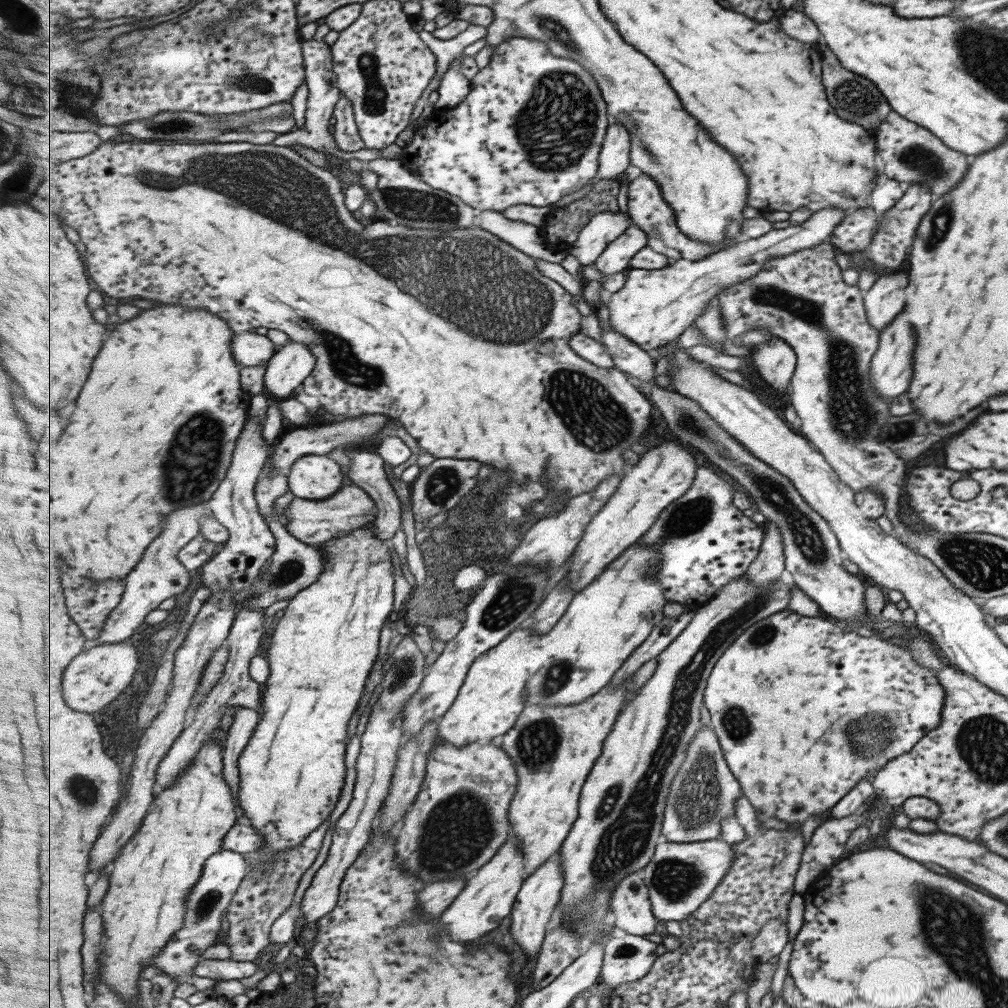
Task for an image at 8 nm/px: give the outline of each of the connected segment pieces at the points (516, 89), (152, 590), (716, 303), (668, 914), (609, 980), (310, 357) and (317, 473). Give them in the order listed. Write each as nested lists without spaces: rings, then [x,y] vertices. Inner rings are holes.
[[[515,37],[507,41],[503,41],[501,45],[493,50],[490,63],[483,67],[472,79],[472,89],[467,98],[460,102],[455,108],[441,108],[432,111],[425,118],[421,127],[416,128],[414,136],[410,144],[402,148],[400,161],[407,166],[409,171],[421,177],[421,180],[433,186],[433,188],[448,192],[463,199],[478,211],[494,210],[503,212],[511,206],[518,204],[531,206],[549,206],[559,202],[563,196],[573,194],[581,188],[585,188],[587,184],[597,181],[599,172],[599,154],[602,154],[603,140],[609,128],[609,114],[607,114],[607,104],[605,98],[601,94],[601,88],[597,84],[597,80],[593,78],[593,74],[587,68],[579,68],[579,62],[573,62],[571,58],[560,58],[552,54],[551,49],[547,47],[547,43],[539,41],[539,39],[530,39],[525,37]],[[565,148],[577,148],[583,154],[573,158],[573,154]]]
[[[204,503],[181,508],[167,518],[167,522],[163,524],[163,532],[147,548],[135,570],[127,576],[126,591],[121,603],[109,614],[99,637],[90,641],[88,647],[122,643],[131,638],[137,632],[137,628],[145,622],[149,612],[157,610],[159,604],[163,604],[167,598],[183,594],[187,590],[187,586],[191,584],[191,572],[179,561],[178,556],[181,549],[201,533],[202,524],[199,524],[199,517],[205,514]]]
[[[717,297],[707,305],[705,313],[697,318],[694,326],[707,338],[705,345],[715,350],[723,350],[723,342],[731,339],[727,335],[725,322],[723,313],[721,313],[721,301]]]
[[[723,839],[703,842],[669,842],[662,840],[654,857],[643,871],[643,881],[649,887],[654,915],[662,922],[683,922],[710,900],[737,858],[735,847]]]
[[[642,936],[610,937],[605,945],[600,980],[615,989],[647,976],[658,958],[657,950],[659,943]]]
[[[289,341],[267,364],[265,386],[273,398],[284,399],[297,386],[303,385],[311,376],[317,364],[317,356],[309,349],[309,345],[297,341]]]
[[[328,455],[301,456],[288,475],[290,492],[307,500],[325,500],[337,494],[345,482],[343,470]]]

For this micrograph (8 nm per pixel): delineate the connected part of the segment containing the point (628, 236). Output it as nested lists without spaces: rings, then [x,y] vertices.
[[[633,224],[619,236],[618,240],[607,246],[594,266],[603,276],[628,272],[631,269],[631,260],[647,245],[649,245],[647,232]]]

